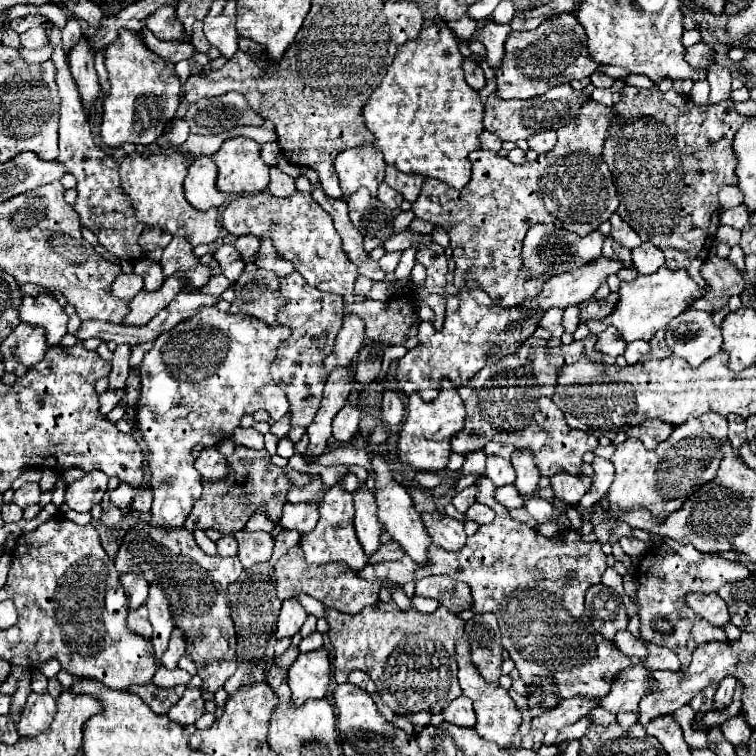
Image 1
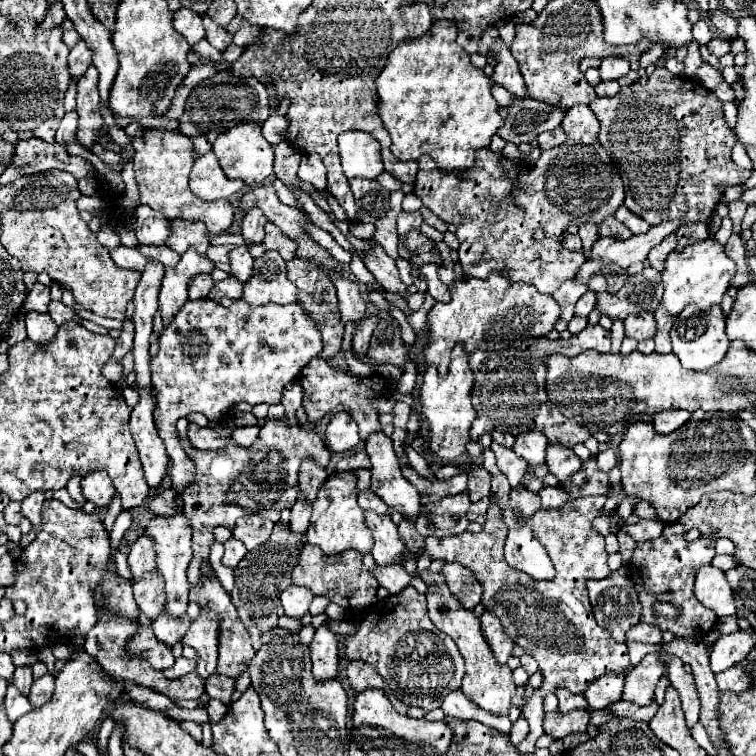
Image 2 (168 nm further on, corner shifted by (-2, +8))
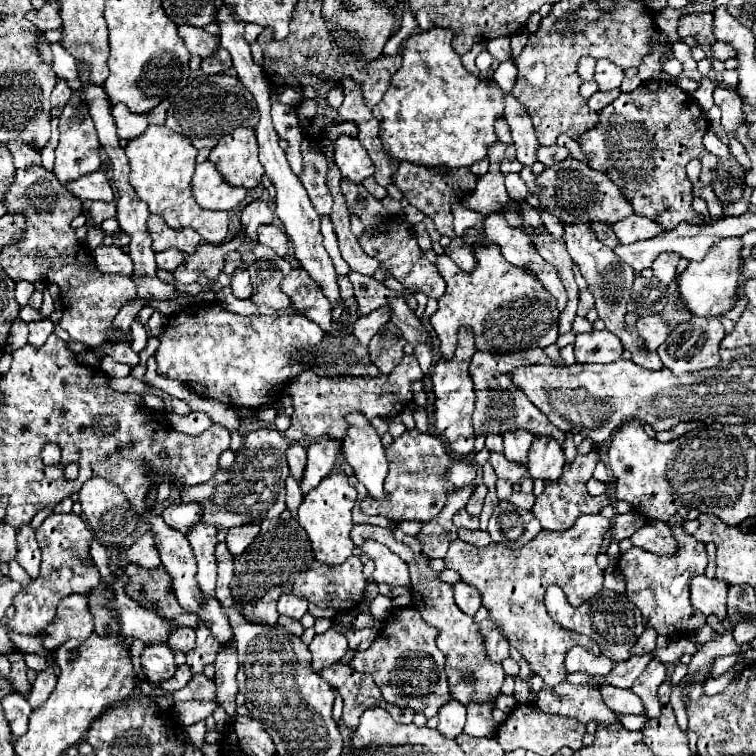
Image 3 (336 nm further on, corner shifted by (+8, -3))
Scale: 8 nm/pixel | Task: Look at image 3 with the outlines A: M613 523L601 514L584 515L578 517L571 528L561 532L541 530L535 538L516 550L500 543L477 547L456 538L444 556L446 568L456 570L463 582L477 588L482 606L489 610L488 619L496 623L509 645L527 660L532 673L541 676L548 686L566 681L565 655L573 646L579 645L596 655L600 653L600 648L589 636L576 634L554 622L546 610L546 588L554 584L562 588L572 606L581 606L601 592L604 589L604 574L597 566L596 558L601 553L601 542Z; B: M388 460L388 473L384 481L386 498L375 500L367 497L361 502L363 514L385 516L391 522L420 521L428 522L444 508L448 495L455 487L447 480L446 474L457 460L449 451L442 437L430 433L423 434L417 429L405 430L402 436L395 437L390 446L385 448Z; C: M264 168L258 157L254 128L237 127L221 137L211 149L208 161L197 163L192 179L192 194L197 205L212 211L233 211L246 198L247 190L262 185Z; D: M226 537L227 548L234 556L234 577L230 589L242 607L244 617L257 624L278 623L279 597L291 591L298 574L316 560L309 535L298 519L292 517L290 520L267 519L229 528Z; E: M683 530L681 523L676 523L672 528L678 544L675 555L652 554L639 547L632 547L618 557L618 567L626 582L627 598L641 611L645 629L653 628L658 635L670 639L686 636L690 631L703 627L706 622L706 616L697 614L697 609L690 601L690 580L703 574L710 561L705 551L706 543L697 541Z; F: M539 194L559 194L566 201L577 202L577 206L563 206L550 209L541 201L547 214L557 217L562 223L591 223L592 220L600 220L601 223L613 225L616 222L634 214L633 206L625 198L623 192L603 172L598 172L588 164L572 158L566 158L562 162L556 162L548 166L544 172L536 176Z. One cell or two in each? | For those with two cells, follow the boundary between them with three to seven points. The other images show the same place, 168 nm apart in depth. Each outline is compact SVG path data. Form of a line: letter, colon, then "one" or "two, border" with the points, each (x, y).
A: one
B: one
C: two, border (207, 161), (210, 161), (230, 183), (241, 185), (247, 189)
D: two, border (260, 523), (259, 531), (255, 538), (235, 559)
E: one
F: one

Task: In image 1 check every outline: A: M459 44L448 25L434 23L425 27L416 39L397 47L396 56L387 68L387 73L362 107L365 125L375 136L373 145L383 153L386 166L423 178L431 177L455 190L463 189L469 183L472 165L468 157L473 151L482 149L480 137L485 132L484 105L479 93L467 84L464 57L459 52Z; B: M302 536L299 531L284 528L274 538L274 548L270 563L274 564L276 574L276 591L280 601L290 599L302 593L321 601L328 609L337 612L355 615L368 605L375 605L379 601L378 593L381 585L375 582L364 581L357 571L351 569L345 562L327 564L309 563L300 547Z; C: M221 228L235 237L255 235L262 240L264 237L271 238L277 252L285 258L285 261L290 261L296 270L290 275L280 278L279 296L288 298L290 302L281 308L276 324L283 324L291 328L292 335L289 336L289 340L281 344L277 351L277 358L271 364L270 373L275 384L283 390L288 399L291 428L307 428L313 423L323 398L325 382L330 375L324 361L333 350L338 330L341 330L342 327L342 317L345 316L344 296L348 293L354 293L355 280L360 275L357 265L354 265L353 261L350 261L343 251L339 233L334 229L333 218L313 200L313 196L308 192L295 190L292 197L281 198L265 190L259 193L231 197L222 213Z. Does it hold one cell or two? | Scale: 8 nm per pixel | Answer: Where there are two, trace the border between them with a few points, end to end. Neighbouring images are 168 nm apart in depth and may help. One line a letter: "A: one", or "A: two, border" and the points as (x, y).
A: one
B: two, border (299, 545), (295, 544), (288, 548), (273, 563)
C: two, border (296, 271), (313, 287), (335, 292), (343, 296)

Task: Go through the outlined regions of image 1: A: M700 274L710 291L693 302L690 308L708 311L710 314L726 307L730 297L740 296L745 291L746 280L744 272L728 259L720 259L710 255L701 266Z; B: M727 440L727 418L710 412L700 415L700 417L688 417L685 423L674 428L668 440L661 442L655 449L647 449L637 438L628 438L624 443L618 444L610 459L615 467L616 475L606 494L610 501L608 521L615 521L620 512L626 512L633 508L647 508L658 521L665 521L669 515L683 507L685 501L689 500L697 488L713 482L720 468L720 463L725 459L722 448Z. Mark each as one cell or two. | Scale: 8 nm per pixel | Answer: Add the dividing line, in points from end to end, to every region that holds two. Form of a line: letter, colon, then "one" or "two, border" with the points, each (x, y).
A: one
B: one

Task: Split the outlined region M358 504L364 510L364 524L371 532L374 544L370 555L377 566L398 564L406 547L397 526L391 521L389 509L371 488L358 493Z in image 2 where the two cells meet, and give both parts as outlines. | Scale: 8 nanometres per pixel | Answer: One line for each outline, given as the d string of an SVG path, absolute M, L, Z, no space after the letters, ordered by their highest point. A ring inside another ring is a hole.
M371 488L364 489L358 493L358 504L362 510L372 510L372 512L380 513L384 515L392 515L393 510L389 509L381 498L375 495L375 492Z
M364 510L364 524L371 532L374 544L370 555L377 566L398 564L406 547L391 515Z

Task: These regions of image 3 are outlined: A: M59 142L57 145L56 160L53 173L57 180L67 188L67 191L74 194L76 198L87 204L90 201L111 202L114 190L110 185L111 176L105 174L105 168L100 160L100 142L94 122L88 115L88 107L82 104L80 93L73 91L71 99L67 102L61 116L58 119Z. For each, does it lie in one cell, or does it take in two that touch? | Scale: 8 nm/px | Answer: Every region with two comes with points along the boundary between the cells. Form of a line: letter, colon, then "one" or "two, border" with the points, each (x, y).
A: two, border (102, 168), (81, 175), (66, 187)

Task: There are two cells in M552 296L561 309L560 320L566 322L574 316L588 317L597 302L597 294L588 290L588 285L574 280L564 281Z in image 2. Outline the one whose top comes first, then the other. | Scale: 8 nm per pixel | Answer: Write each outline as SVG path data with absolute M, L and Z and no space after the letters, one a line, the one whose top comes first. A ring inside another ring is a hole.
M567 280L559 289L552 294L553 299L559 304L561 309L560 320L569 322L574 317L575 304L584 293L588 291L588 285L583 285L582 282Z
M586 291L584 295L577 300L575 304L574 316L588 317L589 313L594 310L597 302L597 294L593 291Z

